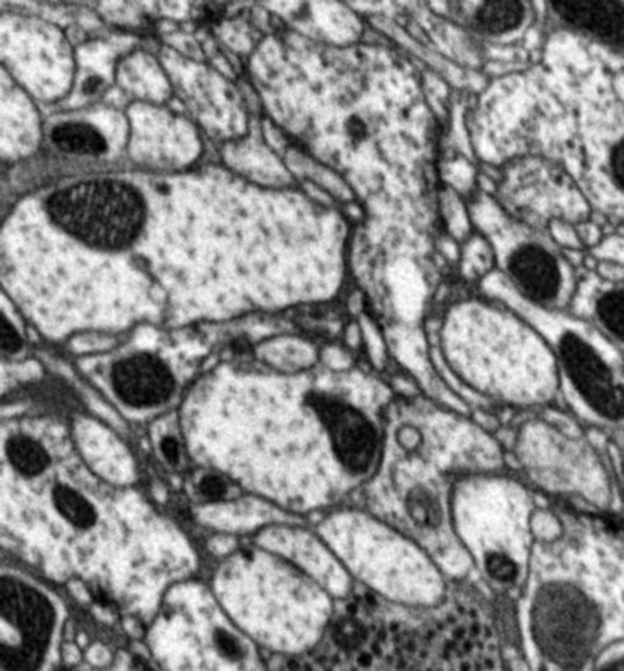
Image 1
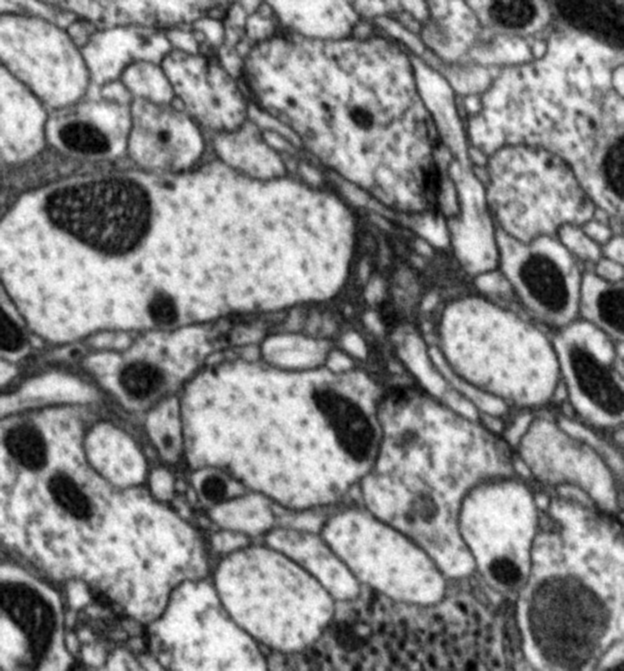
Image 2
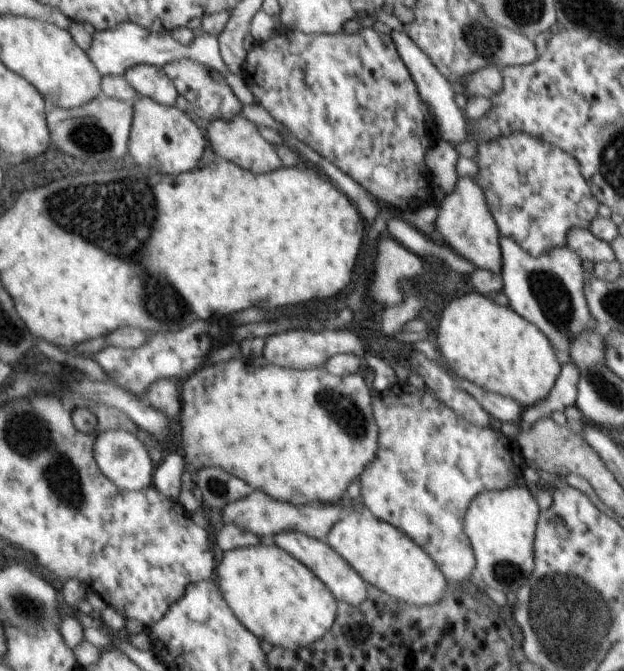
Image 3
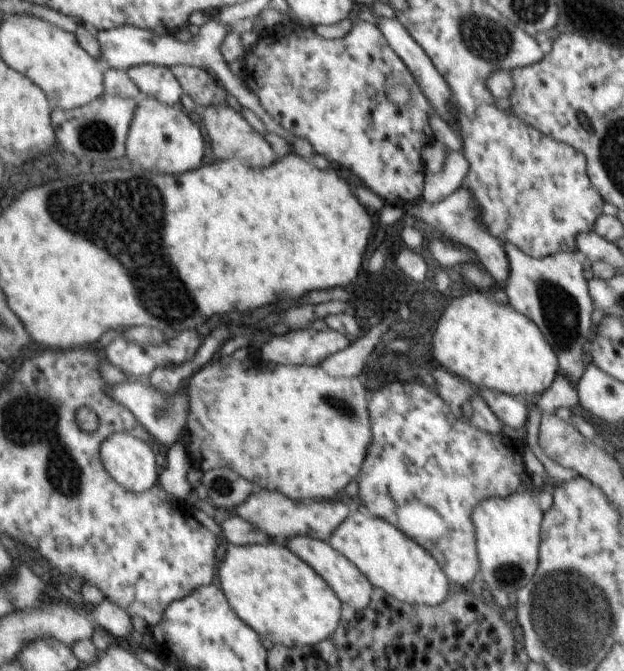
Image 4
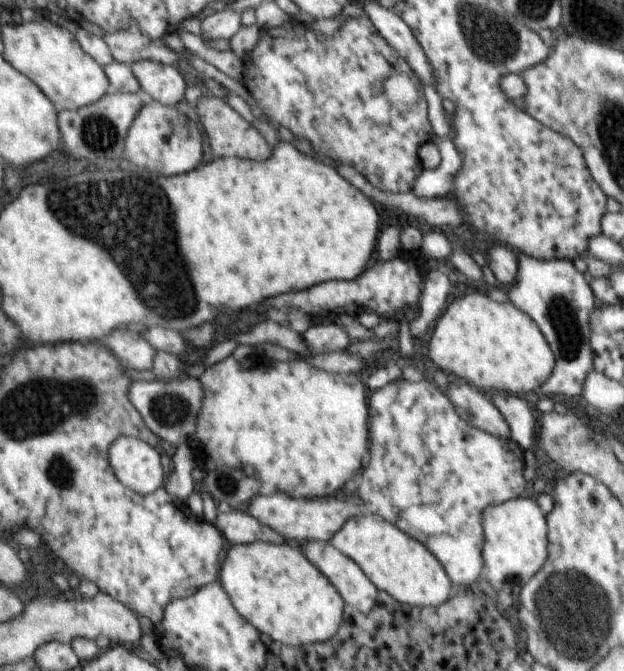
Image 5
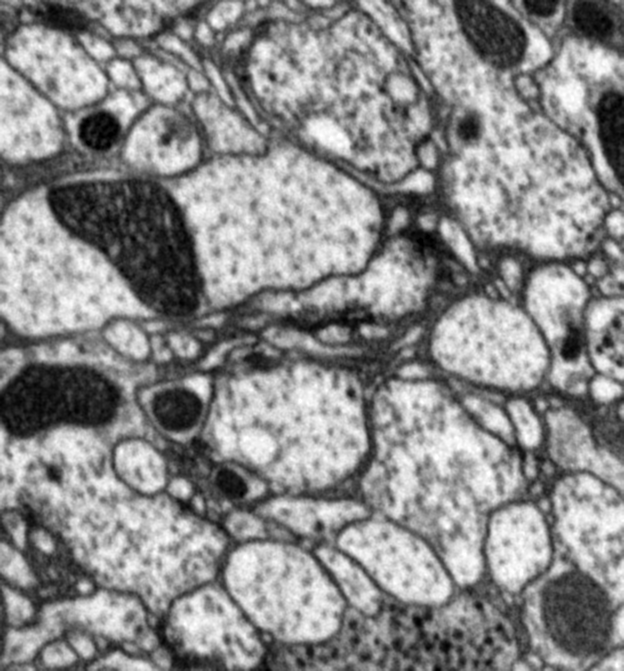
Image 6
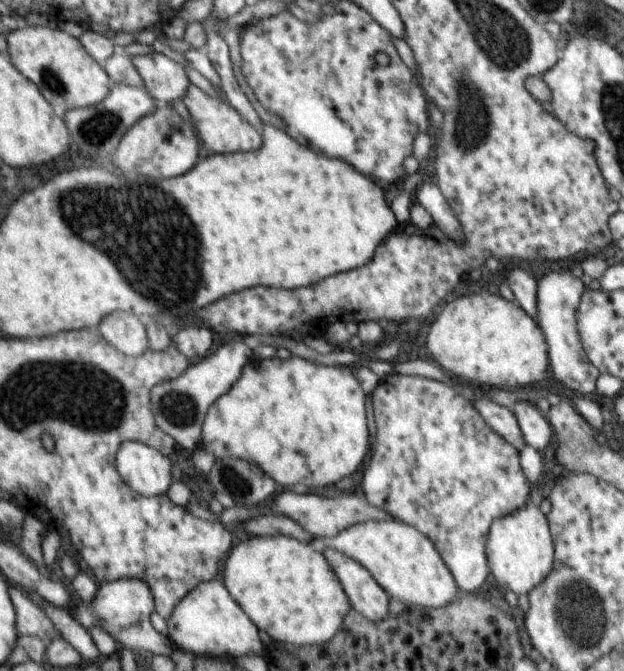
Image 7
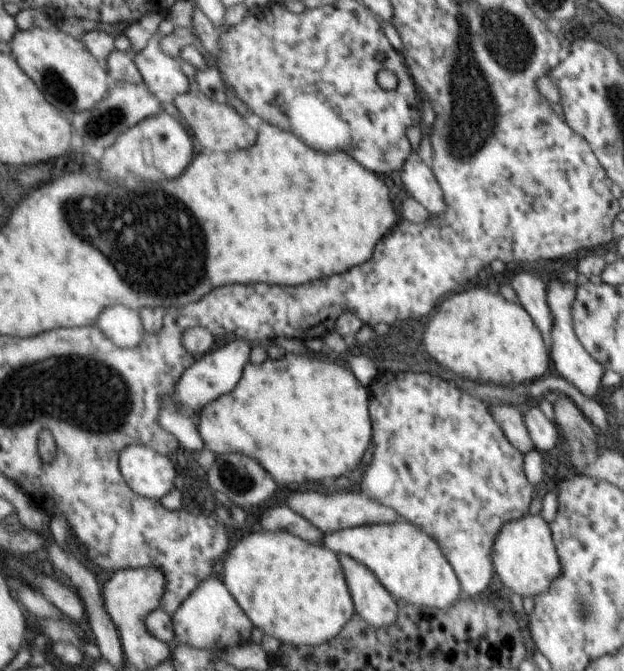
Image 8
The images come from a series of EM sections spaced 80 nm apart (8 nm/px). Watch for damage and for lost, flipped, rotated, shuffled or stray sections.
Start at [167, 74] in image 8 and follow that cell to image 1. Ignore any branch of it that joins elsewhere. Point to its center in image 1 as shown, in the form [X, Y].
[141, 75]

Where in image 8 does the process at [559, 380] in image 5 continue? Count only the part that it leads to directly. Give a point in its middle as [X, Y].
[573, 362]

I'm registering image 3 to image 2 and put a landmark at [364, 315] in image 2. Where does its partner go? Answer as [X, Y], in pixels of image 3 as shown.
[364, 315]

